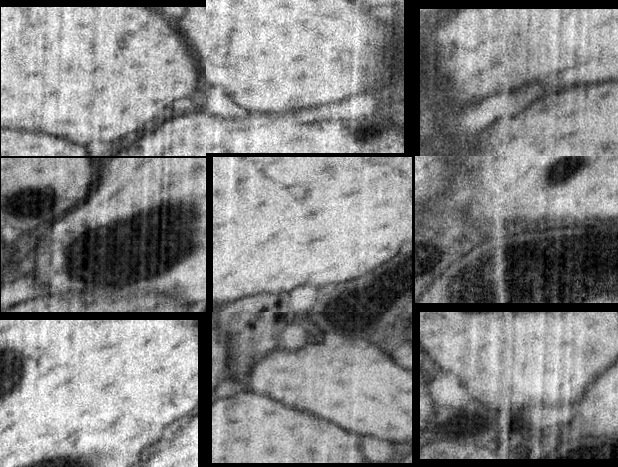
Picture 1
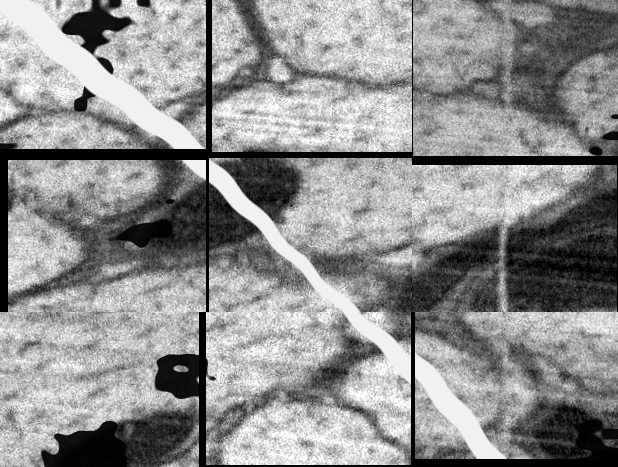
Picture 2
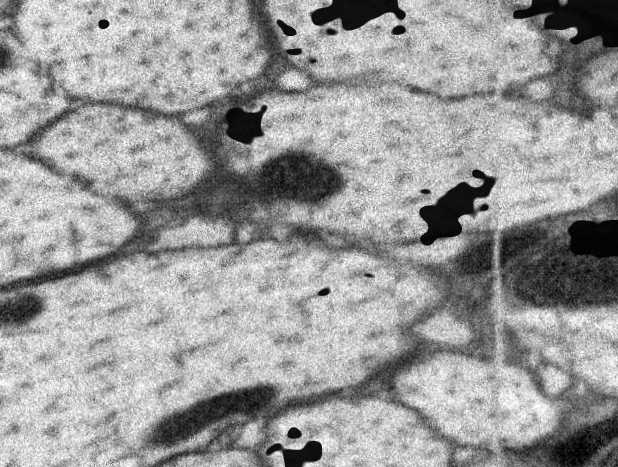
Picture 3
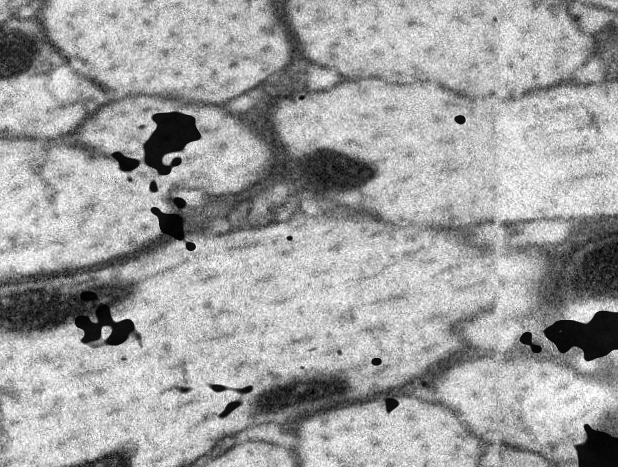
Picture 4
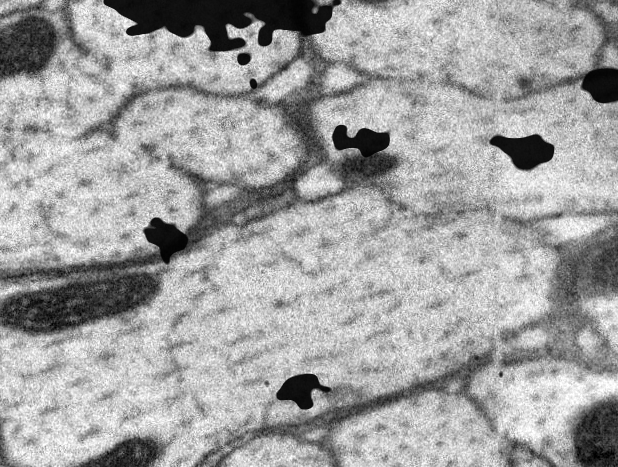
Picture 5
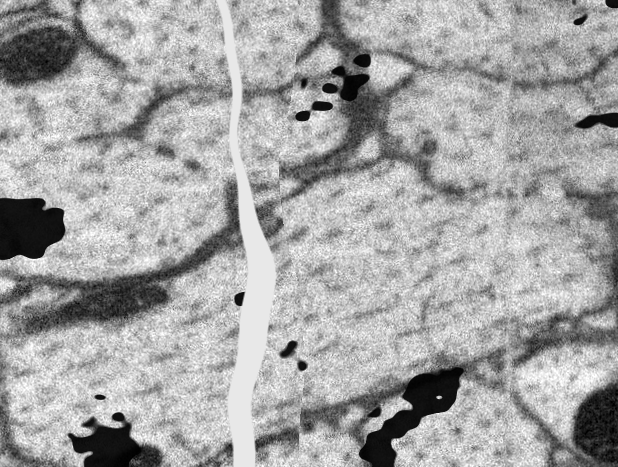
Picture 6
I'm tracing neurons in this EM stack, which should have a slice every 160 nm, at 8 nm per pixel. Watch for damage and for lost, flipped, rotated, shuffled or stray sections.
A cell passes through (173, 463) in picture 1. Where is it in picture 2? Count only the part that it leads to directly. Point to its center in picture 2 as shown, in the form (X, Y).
(285, 459)

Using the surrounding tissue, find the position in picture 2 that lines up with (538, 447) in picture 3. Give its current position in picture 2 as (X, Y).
(545, 433)

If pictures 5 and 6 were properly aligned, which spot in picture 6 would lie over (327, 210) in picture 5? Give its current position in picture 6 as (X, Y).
(340, 198)

